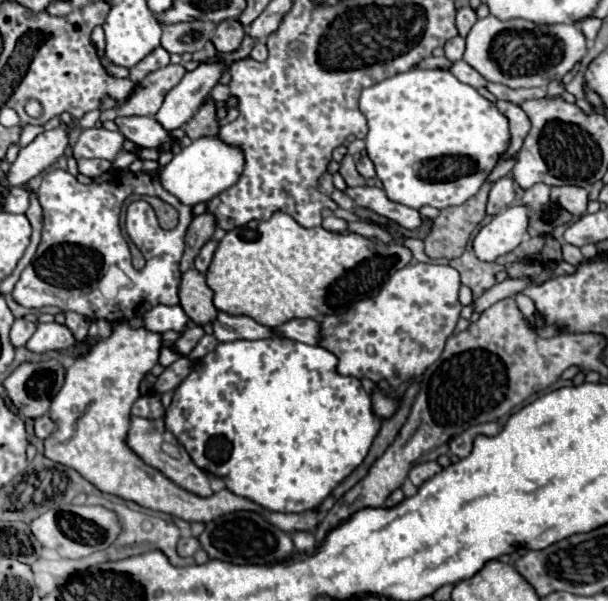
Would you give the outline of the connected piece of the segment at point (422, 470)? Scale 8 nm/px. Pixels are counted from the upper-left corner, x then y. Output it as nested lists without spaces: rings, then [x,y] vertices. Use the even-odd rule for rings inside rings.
[[[424,462],[424,464],[416,464],[412,470],[410,470],[410,474],[408,474],[408,478],[410,478],[410,482],[414,484],[414,486],[422,486],[426,480],[430,480],[434,474],[438,474],[438,472],[442,472],[442,466],[438,464],[438,462]]]

